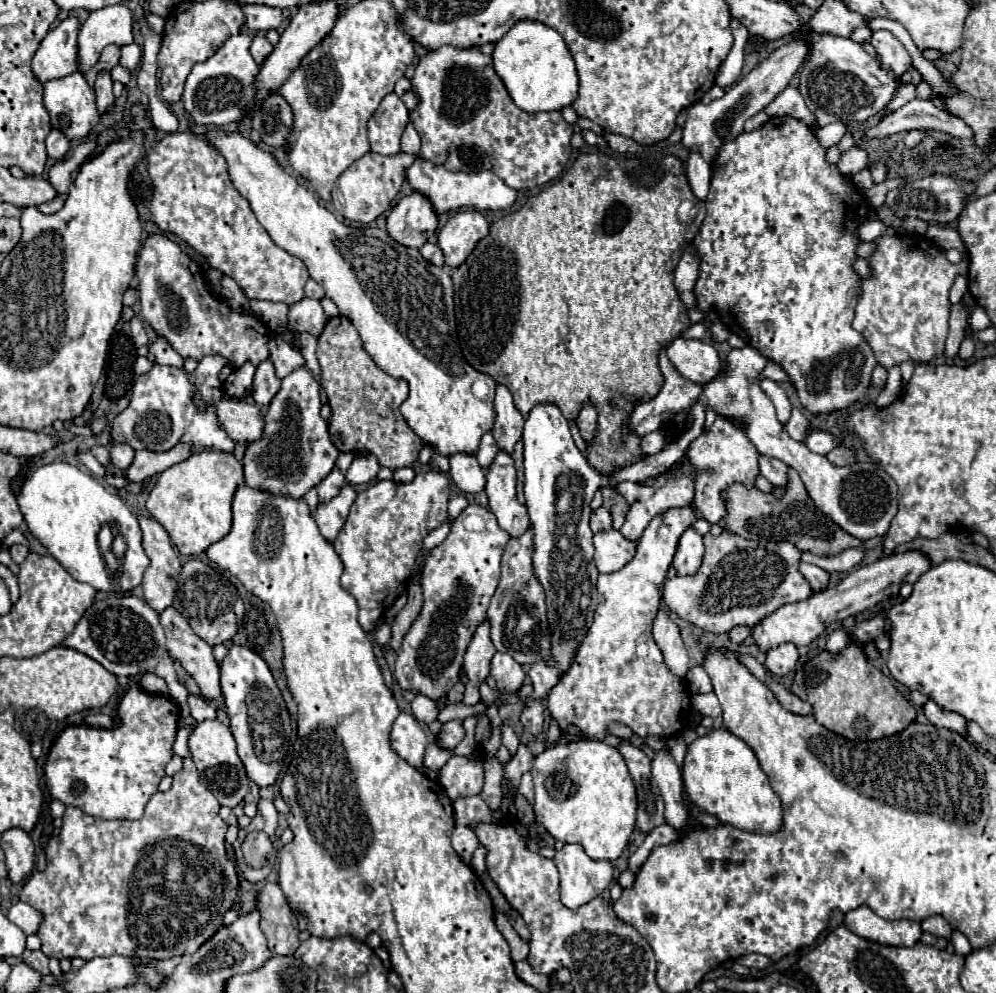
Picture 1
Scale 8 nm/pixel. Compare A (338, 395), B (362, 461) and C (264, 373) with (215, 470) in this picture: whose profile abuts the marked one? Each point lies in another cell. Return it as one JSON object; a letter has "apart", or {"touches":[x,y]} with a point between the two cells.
{"A":"apart","B":"apart","C":"apart"}

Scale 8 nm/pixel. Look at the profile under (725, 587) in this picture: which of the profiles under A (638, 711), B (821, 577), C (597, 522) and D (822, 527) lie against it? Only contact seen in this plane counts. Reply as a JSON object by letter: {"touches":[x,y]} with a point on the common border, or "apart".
{"A":{"touches":[660,590]},"B":{"touches":[805,576]},"C":"apart","D":{"touches":[765,540]}}

